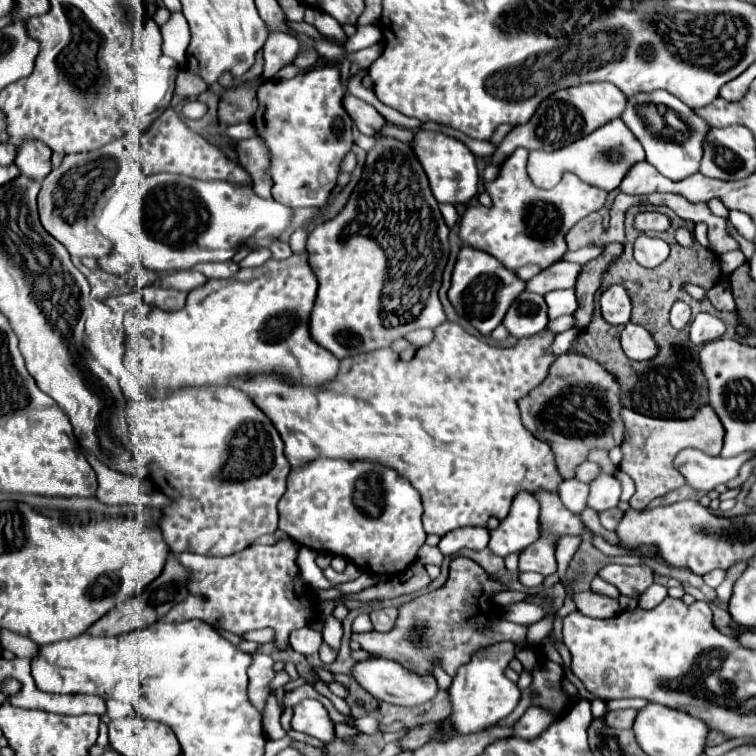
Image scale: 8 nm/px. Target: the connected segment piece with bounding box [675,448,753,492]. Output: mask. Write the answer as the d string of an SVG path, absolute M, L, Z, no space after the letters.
M681 450L675 458L675 468L687 478L687 484L695 490L711 492L715 486L733 480L739 474L743 462L753 454L745 452L735 458L713 458L701 450Z

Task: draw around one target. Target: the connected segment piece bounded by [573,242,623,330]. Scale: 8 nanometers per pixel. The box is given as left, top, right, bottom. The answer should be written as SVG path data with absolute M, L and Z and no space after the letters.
M619 242L607 244L605 252L599 258L587 262L583 272L579 274L577 284L575 284L579 310L573 314L575 316L575 326L579 330L585 330L587 324L591 322L591 316L593 316L593 296L601 288L603 272L609 268L611 262L615 262L621 256L621 252L623 252L623 244L619 244Z

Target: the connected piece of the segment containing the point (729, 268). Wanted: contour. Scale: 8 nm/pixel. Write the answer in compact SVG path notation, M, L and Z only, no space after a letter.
M735 250L735 252L729 252L729 254L723 254L719 256L721 258L721 270L725 274L731 274L735 269L739 268L743 262L745 262L745 256L741 250Z

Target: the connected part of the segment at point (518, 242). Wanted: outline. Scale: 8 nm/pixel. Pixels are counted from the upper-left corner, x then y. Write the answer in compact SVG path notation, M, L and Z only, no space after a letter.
M517 148L501 164L497 180L487 182L485 186L493 198L493 206L469 206L461 218L459 230L459 236L467 246L489 252L509 270L517 270L525 264L539 264L541 268L547 268L561 260L567 252L567 230L571 230L587 214L601 210L607 198L605 190L585 184L571 172L565 172L561 182L551 190L537 188L527 176L527 156L529 152L525 148Z

